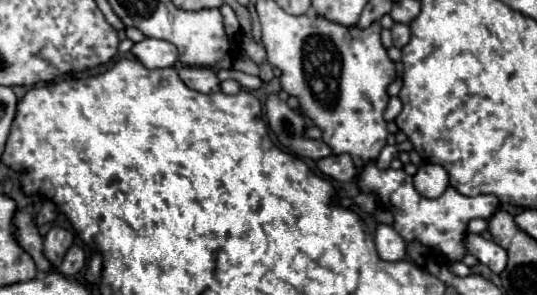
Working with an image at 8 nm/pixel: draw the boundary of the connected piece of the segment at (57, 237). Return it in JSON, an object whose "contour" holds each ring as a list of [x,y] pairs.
{"contour":[[[51,227],[49,233],[45,235],[45,257],[53,263],[53,267],[61,265],[61,259],[65,251],[73,243],[73,233],[63,229],[63,227]]]}

